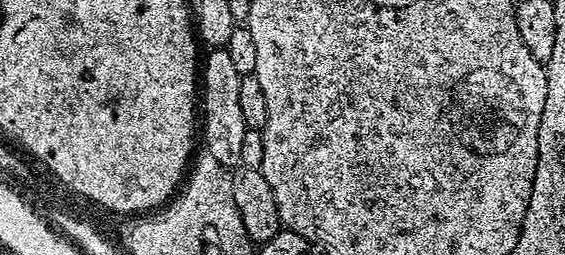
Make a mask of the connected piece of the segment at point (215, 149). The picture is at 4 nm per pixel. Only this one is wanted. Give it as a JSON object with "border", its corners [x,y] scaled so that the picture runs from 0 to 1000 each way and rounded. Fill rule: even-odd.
{"border":[[[373,188],[365,208],[366,231],[356,243],[356,541],[359,525],[365,600],[373,604],[391,647],[409,659],[423,635],[428,537],[439,506],[425,427],[427,294],[400,188]]]}

